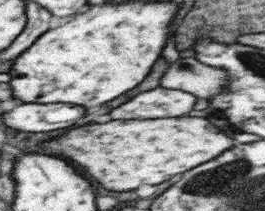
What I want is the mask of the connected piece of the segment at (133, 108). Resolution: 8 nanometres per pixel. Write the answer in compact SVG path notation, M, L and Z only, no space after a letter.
M155 88L145 94L135 96L123 106L109 112L105 120L147 120L147 118L175 118L185 116L193 110L197 98L183 90L165 90Z

